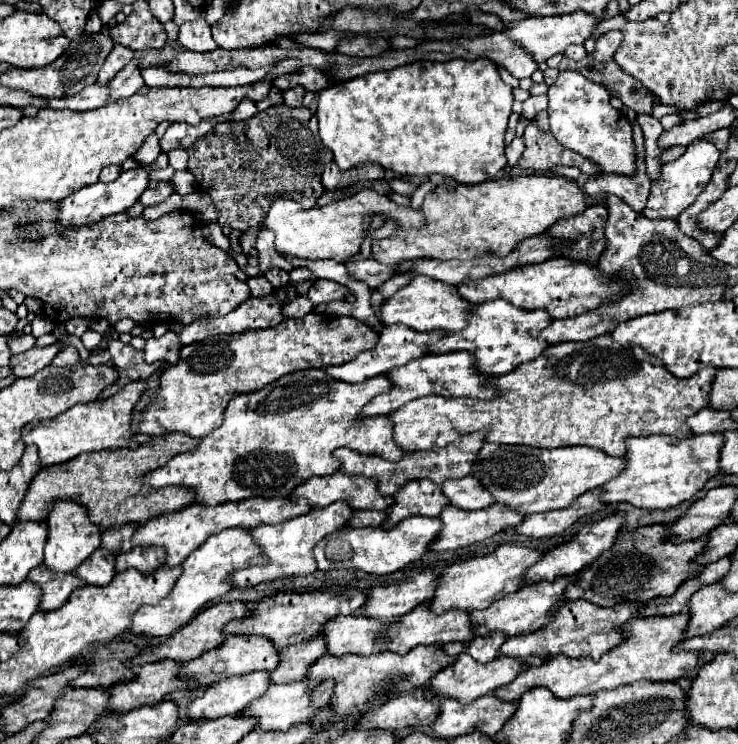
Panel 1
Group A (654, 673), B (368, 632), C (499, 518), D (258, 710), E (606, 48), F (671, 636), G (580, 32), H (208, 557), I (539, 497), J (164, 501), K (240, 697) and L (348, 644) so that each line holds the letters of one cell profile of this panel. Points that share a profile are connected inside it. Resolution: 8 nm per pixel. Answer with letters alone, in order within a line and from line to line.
A F
B L
C
D
E
G
H
I
J
K

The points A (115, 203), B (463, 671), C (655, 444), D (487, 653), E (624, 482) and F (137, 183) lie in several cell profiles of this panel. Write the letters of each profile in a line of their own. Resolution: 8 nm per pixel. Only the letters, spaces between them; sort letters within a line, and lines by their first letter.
A F
B
C E
D

